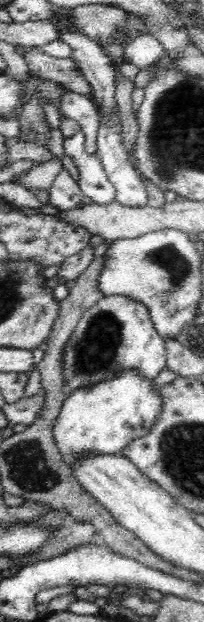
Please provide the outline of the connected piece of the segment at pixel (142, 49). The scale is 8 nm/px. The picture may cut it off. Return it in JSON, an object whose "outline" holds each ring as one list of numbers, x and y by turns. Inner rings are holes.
{"outline":[[148,33,136,35,133,41,124,47,124,57,127,62,133,63,139,70,155,67,165,51,164,45]]}

